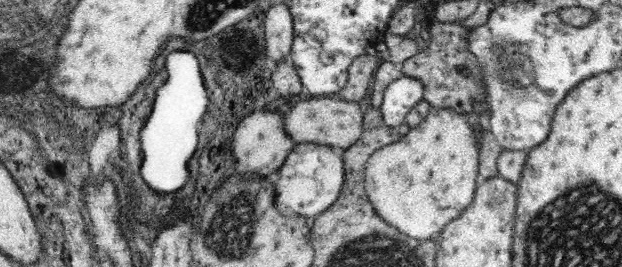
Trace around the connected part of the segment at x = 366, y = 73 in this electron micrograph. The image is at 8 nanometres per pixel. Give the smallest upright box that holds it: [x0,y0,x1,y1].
[338,54,380,102]

